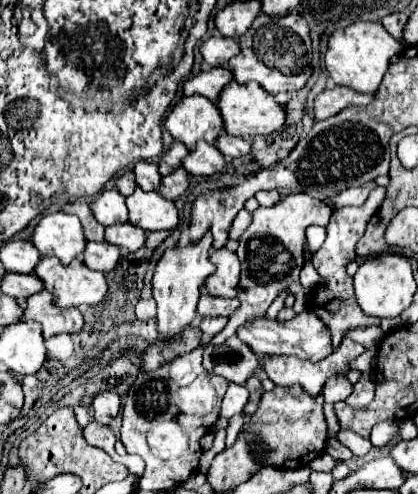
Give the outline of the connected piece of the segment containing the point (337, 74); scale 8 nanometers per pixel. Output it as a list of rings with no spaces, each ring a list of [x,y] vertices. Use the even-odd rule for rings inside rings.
[[[358,21],[352,23],[344,29],[336,29],[328,37],[328,49],[324,53],[324,65],[330,75],[330,79],[336,85],[348,85],[360,93],[374,93],[388,71],[388,59],[392,55],[398,55],[400,43],[394,39],[384,25],[380,23],[368,23],[368,21]]]

